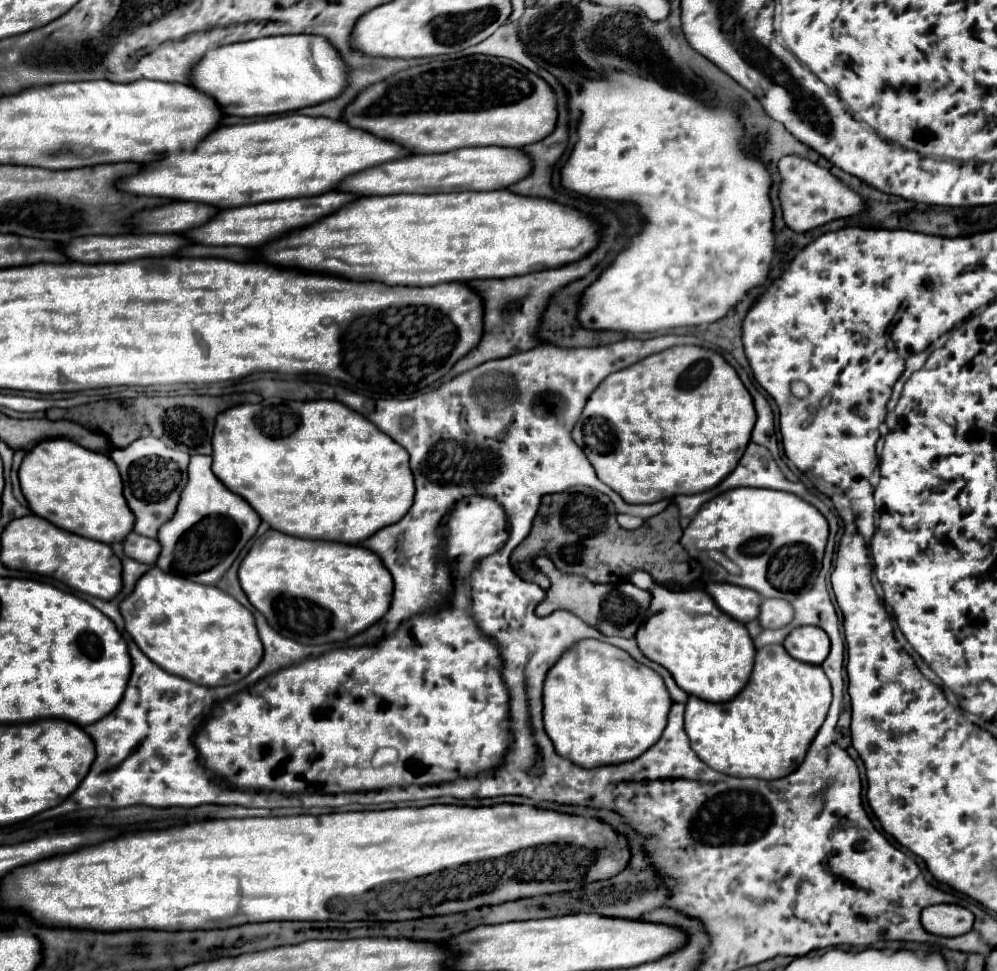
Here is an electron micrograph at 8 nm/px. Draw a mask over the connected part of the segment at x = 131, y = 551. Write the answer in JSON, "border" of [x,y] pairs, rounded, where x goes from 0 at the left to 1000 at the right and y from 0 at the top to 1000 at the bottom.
{"border":[[[131,548],[123,558],[123,566],[129,575],[135,575],[143,581],[155,581],[161,571],[161,560],[153,554]]]}

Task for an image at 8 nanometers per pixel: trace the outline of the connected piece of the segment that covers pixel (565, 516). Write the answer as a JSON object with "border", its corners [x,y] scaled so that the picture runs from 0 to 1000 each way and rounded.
{"border":[[[573,503],[543,513],[531,552],[513,571],[513,583],[525,597],[537,599],[546,609],[551,607],[552,598],[539,587],[535,579],[539,573],[551,573],[561,587],[587,593],[595,599],[623,599],[629,597],[635,585],[643,585],[661,601],[667,597],[691,601],[703,593],[699,593],[695,575],[685,566],[681,554],[681,523],[675,517],[665,529],[649,536],[639,546],[627,546],[619,540],[617,521],[607,509],[595,503],[591,503],[591,509],[585,503]]]}

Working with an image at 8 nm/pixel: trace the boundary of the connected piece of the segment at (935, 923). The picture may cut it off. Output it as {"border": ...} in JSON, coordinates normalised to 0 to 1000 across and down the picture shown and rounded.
{"border":[[[938,931],[930,933],[924,939],[924,952],[930,960],[942,964],[958,964],[968,962],[976,956],[978,943],[960,931]]]}

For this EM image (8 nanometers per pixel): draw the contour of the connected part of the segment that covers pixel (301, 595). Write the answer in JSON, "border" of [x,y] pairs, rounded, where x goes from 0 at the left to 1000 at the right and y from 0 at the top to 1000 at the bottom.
{"border":[[[274,548],[262,562],[248,571],[240,585],[240,599],[250,620],[280,653],[304,663],[344,661],[368,649],[388,632],[394,614],[394,595],[384,577],[372,566],[342,558],[296,554],[284,548]]]}

